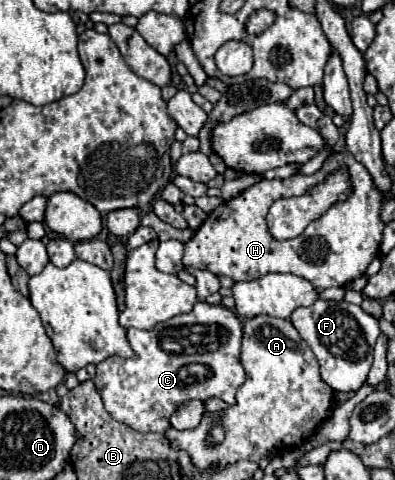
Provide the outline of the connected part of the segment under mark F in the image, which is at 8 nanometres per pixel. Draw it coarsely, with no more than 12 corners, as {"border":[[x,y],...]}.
{"border":[[348,301],[292,313],[334,391],[368,377],[378,319]]}

